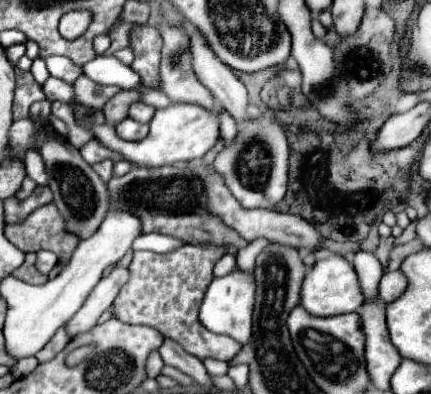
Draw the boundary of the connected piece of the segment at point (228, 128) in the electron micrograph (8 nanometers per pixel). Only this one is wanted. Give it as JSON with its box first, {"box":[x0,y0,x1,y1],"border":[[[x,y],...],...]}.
{"box":[219,111,239,147],"border":[[[219,111],[219,119],[221,119],[221,137],[223,137],[223,143],[227,147],[227,145],[231,145],[235,141],[235,135],[239,131],[237,131],[237,125],[231,119],[231,115],[227,115],[225,111]]]}

